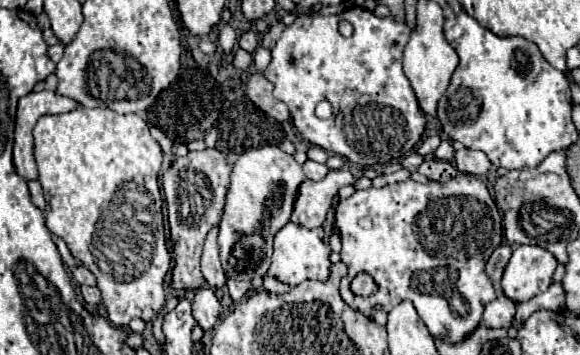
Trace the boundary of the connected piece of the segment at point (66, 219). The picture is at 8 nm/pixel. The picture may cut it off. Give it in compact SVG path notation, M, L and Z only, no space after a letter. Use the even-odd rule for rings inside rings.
M79 105L77 109L63 113L63 115L41 117L33 129L33 137L35 137L35 161L39 167L39 183L45 191L45 199L47 199L45 223L47 223L49 231L53 235L61 237L67 243L71 255L97 277L97 287L101 289L107 317L115 327L127 327L127 323L135 317L139 317L143 321L153 319L161 311L161 307L165 305L163 279L171 267L171 253L167 249L167 239L165 239L165 229L163 229L163 211L161 211L163 199L161 199L161 191L159 191L159 183L157 183L157 175L161 169L161 161L163 161L163 151L161 151L159 143L151 137L147 123L139 115L133 115L133 113L119 115L119 113L109 111L109 109L87 109L87 107Z

